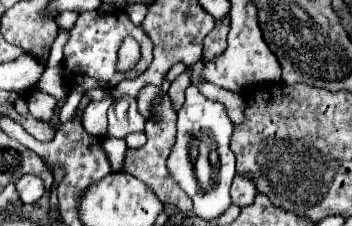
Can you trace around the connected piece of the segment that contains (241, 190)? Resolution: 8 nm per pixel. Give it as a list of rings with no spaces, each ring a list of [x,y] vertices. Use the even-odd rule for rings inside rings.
[[[240,175],[234,177],[232,189],[230,189],[230,195],[232,195],[234,205],[238,205],[238,207],[248,207],[248,205],[254,201],[256,193],[258,193],[258,191],[256,191],[256,187],[254,187],[254,183],[252,183],[250,179],[240,177]]]

